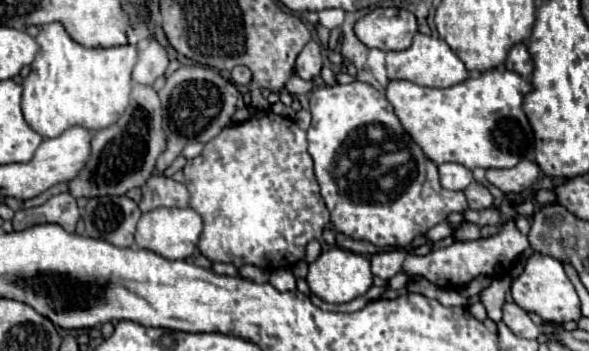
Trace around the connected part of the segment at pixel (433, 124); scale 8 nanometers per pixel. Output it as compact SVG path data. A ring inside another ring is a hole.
M486 70L474 78L468 78L450 88L424 88L408 80L390 80L386 88L386 100L394 106L394 114L402 122L402 128L422 146L422 152L436 164L456 162L474 168L510 168L520 160L534 160L534 134L528 118L522 110L524 96L532 90L530 82L510 70Z

